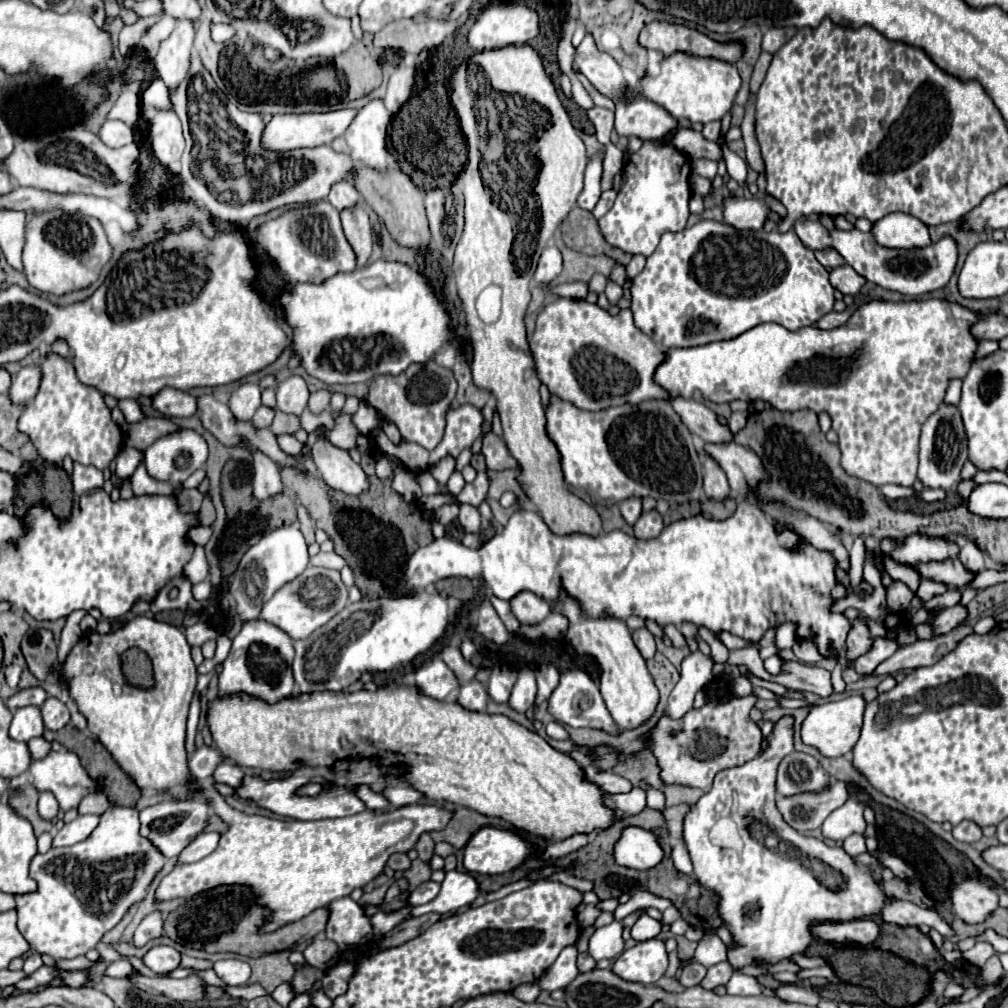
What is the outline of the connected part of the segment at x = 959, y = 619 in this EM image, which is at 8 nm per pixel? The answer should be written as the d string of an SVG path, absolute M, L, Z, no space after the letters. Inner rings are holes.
M956 604L952 608L946 608L942 610L934 620L932 620L932 628L934 628L934 634L946 634L950 632L952 628L956 628L958 624L962 624L966 620L966 608Z

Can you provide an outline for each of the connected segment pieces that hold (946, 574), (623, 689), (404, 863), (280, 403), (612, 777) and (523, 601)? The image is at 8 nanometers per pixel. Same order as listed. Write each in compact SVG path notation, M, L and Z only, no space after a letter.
M958 558L952 560L932 560L928 564L914 564L910 566L920 574L920 578L928 578L934 582L944 582L954 588L964 588L970 580L972 574L966 572L966 568L960 564Z
M564 592L558 600L558 610L570 620L570 628L566 632L566 638L582 656L592 656L600 670L598 670L598 684L602 698L606 702L606 708L610 710L614 722L622 728L636 728L644 724L656 710L658 704L658 688L654 686L654 680L646 668L644 658L640 656L638 648L632 642L630 630L622 620L604 618L604 620L588 620L582 616L580 606L568 598Z
M396 852L396 854L390 856L388 866L390 866L392 870L400 870L400 872L402 872L402 870L410 868L410 858L408 858L406 854L402 854L402 852Z
M290 376L276 386L276 408L286 414L302 414L308 404L308 386L304 378Z
M600 770L594 774L594 780L592 780L600 790L604 792L630 792L632 790L632 784L630 780L614 774L614 772L608 772L608 770Z
M522 592L522 594L518 594L510 604L512 604L514 616L516 616L522 624L530 624L530 626L542 622L542 620L550 614L550 610L552 610L552 606L550 606L546 600L534 596L532 592Z

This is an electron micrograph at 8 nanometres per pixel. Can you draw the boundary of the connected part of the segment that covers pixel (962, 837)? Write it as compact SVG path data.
M962 820L960 824L956 824L954 830L952 830L952 834L954 834L956 840L968 842L968 844L972 844L972 842L976 842L976 840L982 838L980 826L976 822L972 822L972 820Z

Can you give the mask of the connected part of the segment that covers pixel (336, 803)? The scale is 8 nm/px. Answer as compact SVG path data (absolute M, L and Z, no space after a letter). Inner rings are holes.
M302 768L298 770L294 776L288 778L274 778L274 774L268 772L260 772L260 774L250 774L244 776L244 782L240 788L236 788L238 796L244 800L250 800L256 806L268 808L274 814L280 816L290 816L296 820L322 820L322 818L338 818L338 816L350 816L350 814L358 814L366 810L366 804L352 794L348 788L340 786L340 788L324 788L317 796L296 796L296 788L306 784L306 782L320 782L324 784L324 774L316 772L314 768Z

